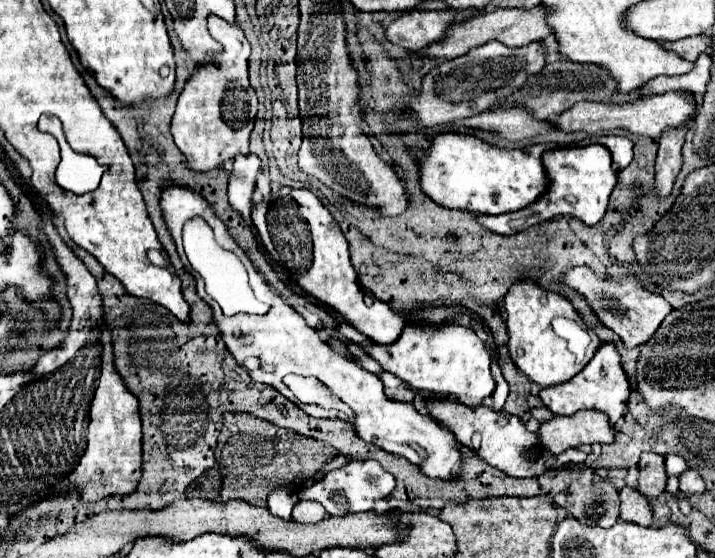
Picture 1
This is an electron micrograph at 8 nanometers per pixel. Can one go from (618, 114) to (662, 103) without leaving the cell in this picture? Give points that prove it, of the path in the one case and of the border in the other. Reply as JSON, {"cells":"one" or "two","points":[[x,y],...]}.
{"cells":"one","points":[[640,107]]}

